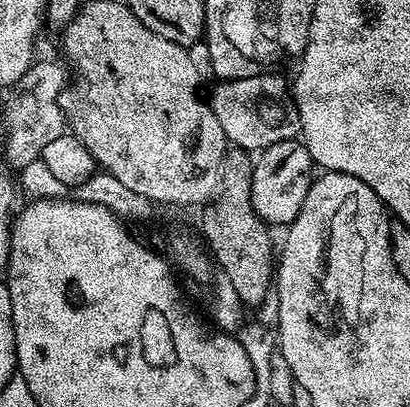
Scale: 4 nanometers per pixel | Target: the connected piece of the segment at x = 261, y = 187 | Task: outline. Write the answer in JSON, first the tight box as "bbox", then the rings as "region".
{"bbox":[250,139,316,225],"region":[[[298,139],[276,141],[276,145],[261,151],[254,159],[250,201],[263,223],[288,225],[293,221],[296,213],[300,213],[300,205],[304,205],[304,197],[308,197],[308,189],[312,182],[310,170],[315,170],[315,167],[316,164],[308,153],[306,144]]]}

